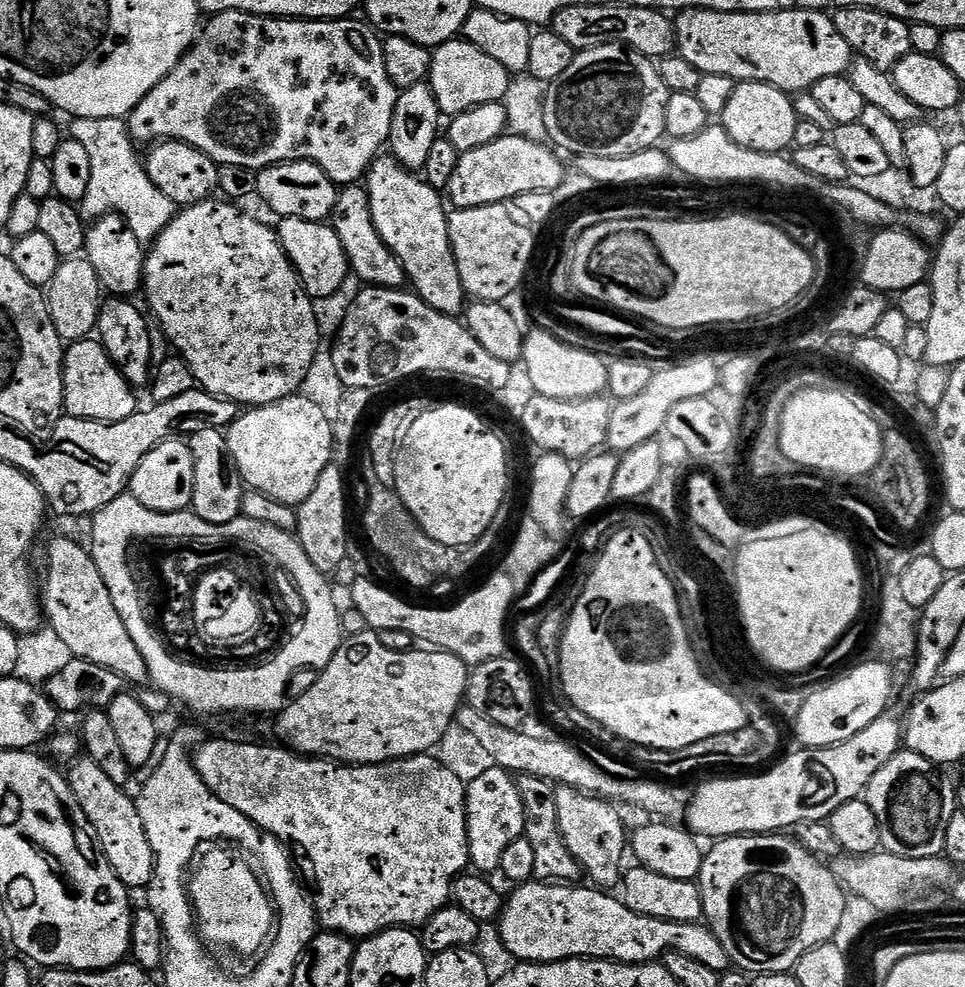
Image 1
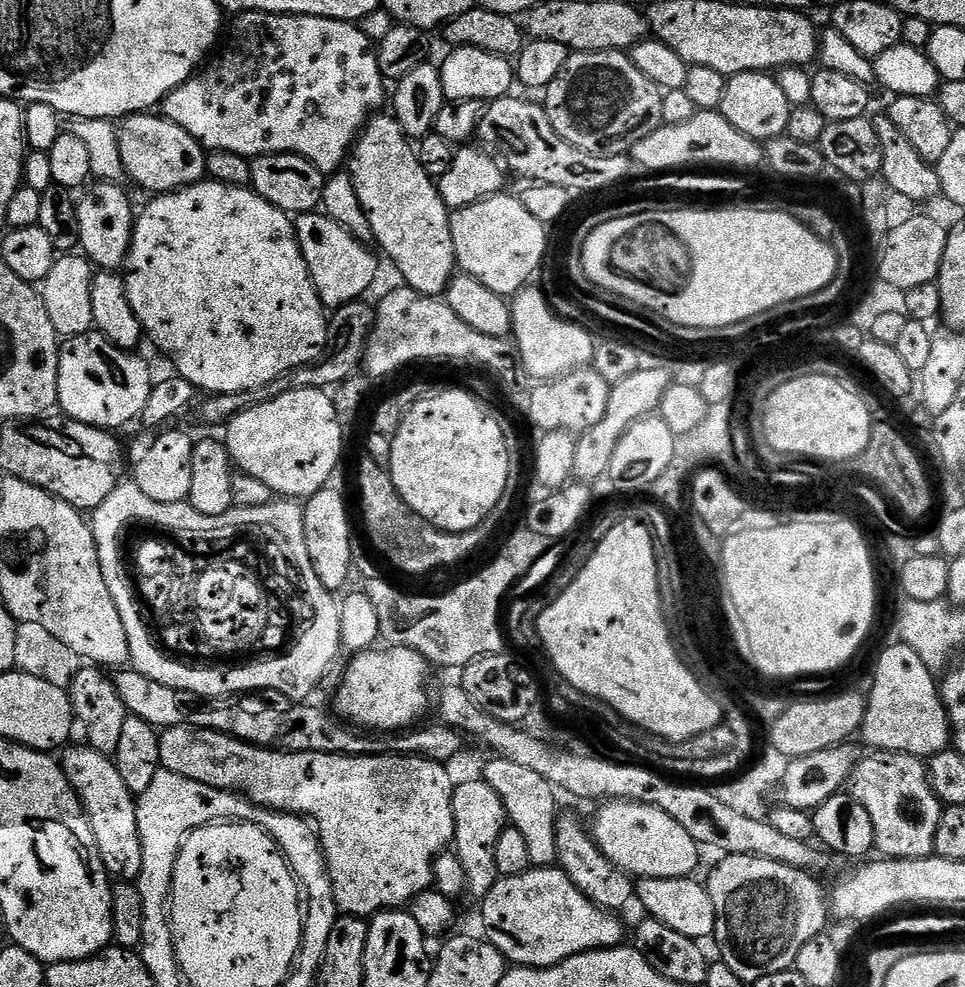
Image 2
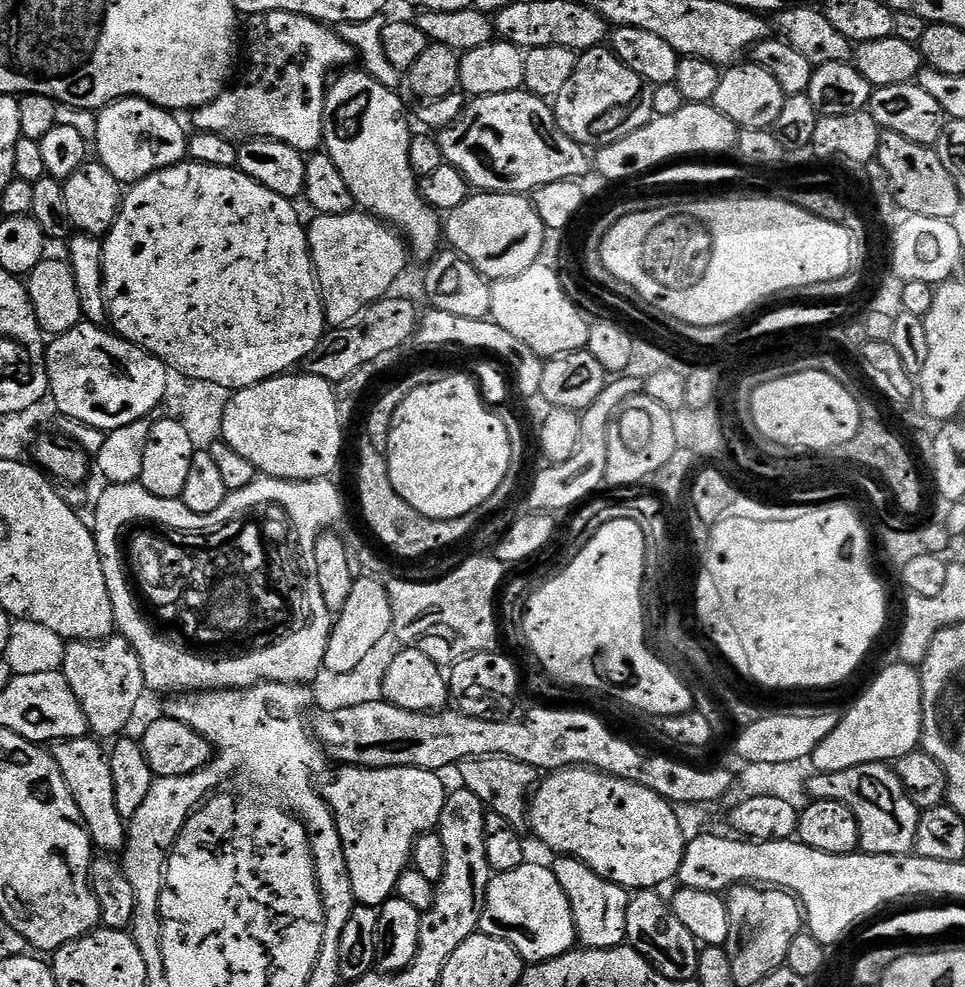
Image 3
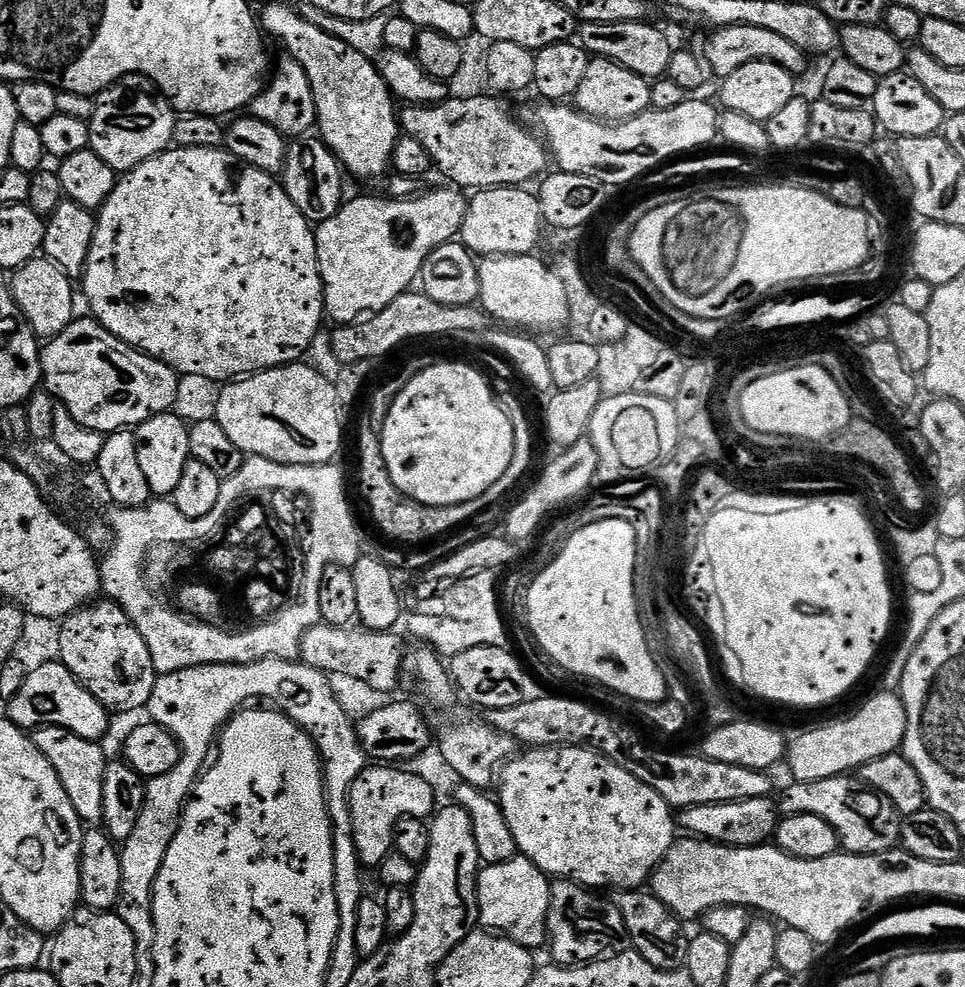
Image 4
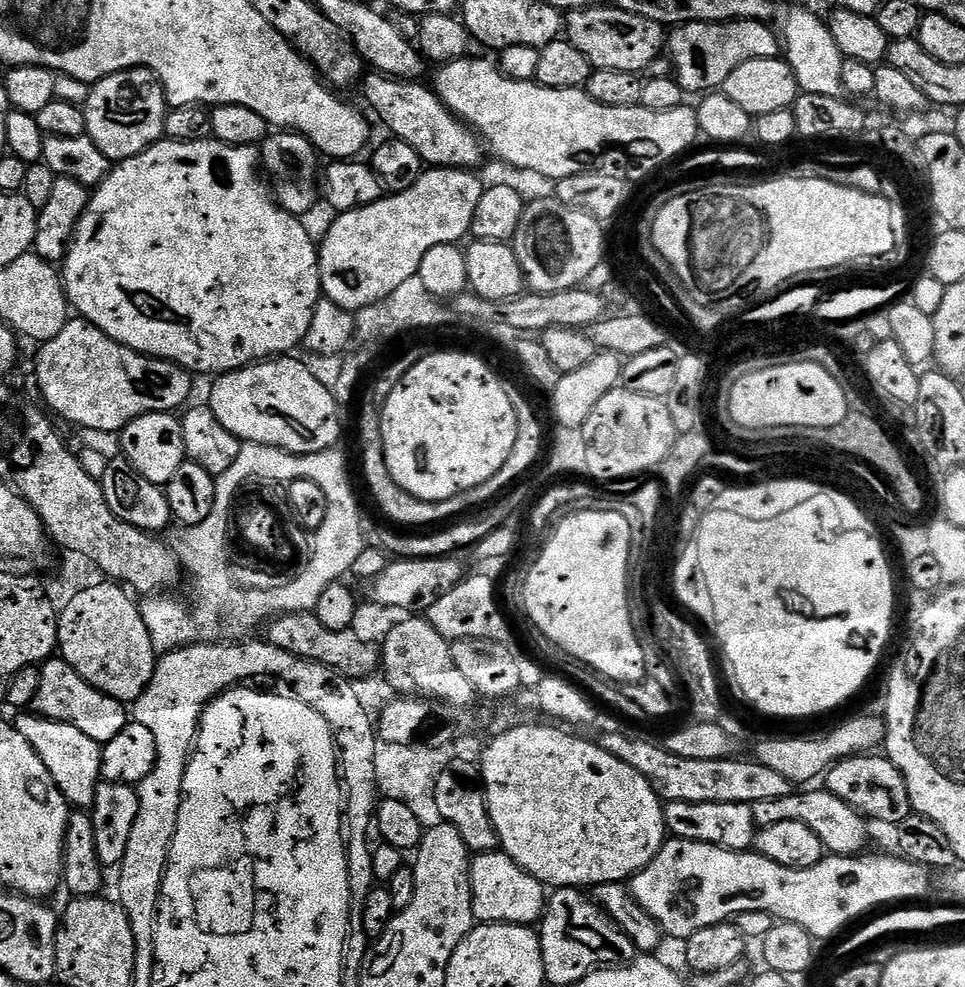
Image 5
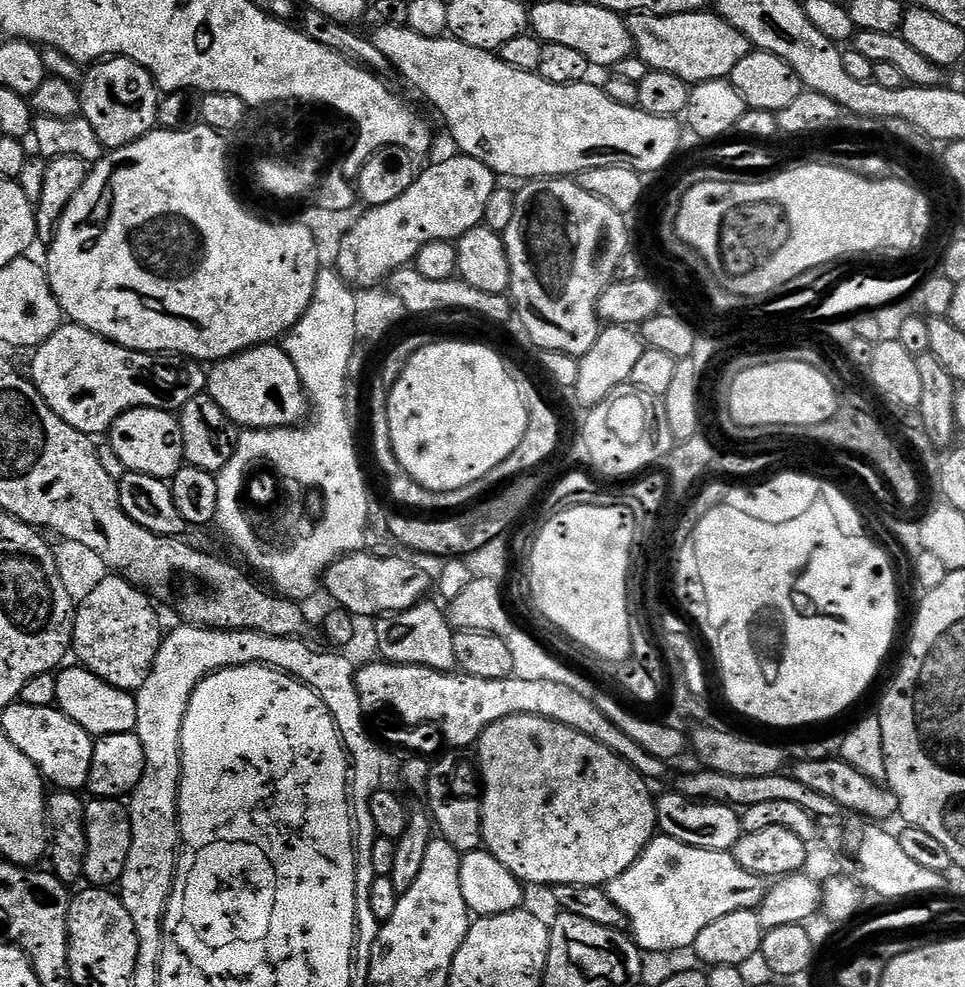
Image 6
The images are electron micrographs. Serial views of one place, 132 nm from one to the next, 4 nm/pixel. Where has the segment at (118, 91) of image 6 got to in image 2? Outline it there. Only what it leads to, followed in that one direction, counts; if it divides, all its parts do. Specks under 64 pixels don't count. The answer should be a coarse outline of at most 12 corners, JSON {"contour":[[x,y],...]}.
{"contour":[[160,114],[127,117],[127,179],[179,192],[208,171],[206,149]]}

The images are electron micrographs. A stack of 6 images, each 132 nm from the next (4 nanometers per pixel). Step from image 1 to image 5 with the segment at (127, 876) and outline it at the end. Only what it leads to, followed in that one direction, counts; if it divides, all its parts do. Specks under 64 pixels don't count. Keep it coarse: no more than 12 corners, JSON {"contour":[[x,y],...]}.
{"contour":[[66,722],[14,727],[69,805],[91,809],[102,745]]}

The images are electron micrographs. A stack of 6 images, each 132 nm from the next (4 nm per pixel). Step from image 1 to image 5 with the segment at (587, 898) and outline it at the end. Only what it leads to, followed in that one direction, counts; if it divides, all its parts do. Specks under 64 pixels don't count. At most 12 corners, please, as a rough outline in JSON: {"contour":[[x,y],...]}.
{"contour":[[503,850],[473,855],[481,924],[532,926],[546,888]]}

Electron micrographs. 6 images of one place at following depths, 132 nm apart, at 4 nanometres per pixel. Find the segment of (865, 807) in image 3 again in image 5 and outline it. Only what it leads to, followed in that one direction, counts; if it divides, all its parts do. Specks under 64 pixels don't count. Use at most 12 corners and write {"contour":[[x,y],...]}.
{"contour":[[827,790],[754,802],[757,829],[810,826],[833,856],[865,851],[869,821]]}

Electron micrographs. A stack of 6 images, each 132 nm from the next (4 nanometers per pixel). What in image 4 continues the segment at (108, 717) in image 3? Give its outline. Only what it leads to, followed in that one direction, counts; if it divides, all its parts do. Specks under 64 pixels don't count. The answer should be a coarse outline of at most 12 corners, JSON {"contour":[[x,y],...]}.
{"contour":[[101,599],[64,617],[59,661],[109,713],[147,709],[158,673]]}

